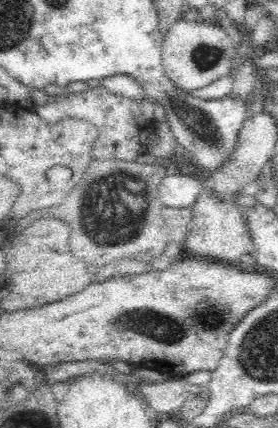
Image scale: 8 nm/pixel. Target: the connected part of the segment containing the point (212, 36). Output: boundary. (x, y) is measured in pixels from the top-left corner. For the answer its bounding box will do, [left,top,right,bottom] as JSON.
[162,19,236,90]

